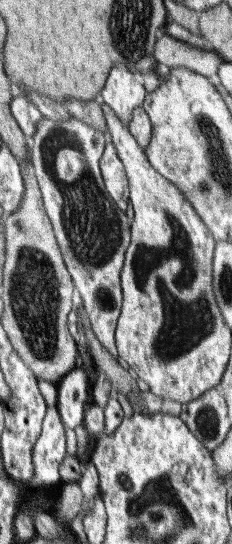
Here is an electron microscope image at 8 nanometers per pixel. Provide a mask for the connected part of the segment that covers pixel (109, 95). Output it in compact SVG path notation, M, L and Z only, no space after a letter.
M114 63L101 89L99 100L106 103L128 128L132 111L136 107L143 107L146 94L147 91L138 73L128 71L126 65Z

